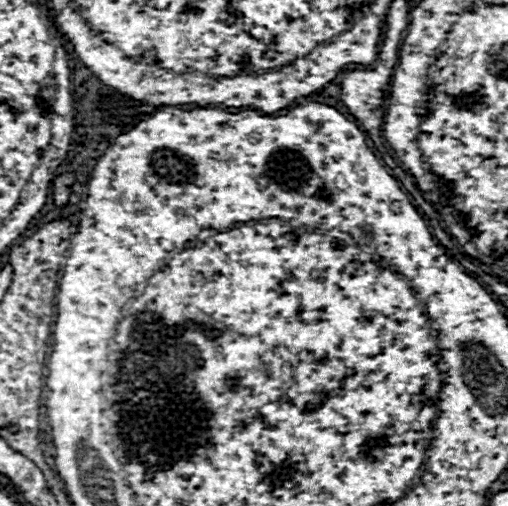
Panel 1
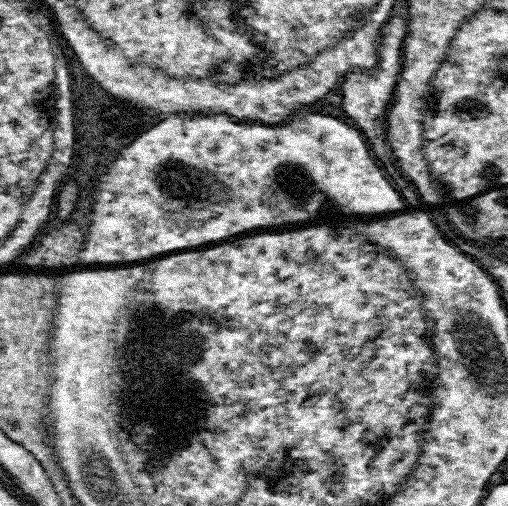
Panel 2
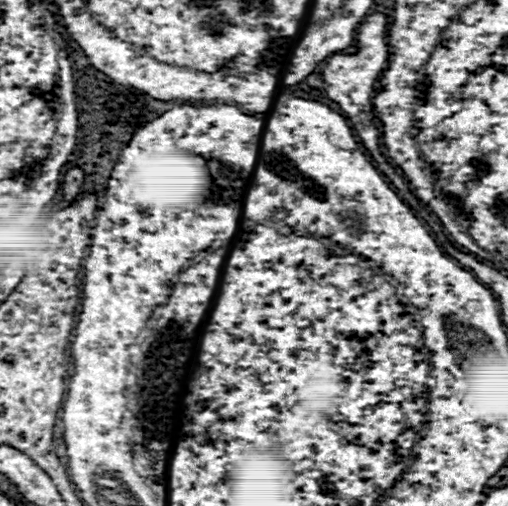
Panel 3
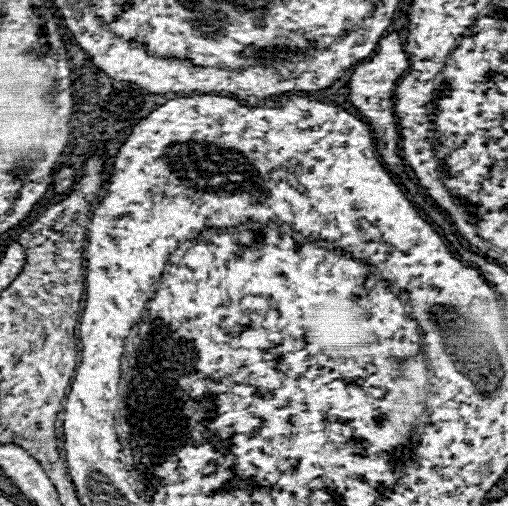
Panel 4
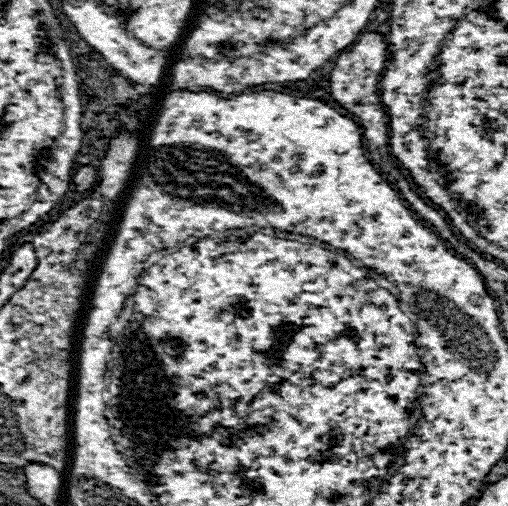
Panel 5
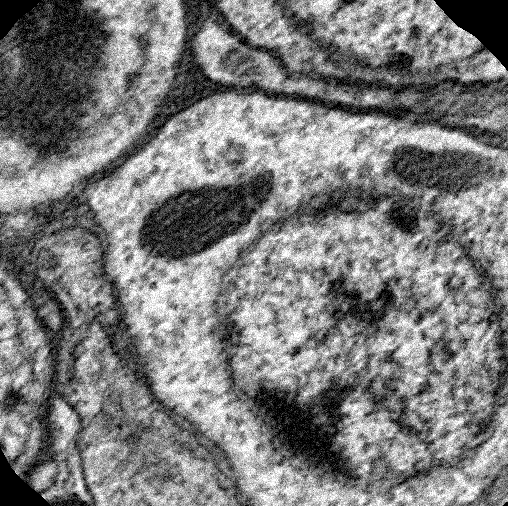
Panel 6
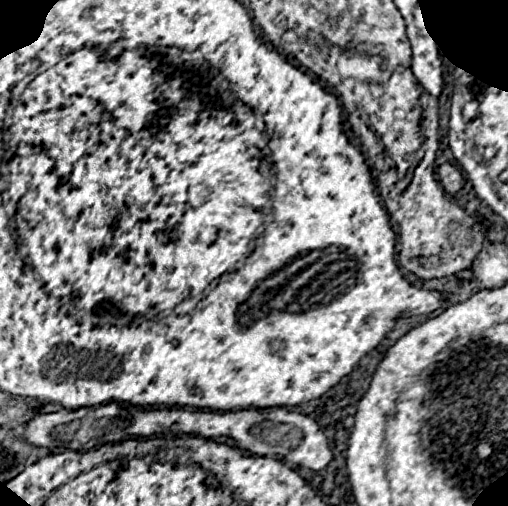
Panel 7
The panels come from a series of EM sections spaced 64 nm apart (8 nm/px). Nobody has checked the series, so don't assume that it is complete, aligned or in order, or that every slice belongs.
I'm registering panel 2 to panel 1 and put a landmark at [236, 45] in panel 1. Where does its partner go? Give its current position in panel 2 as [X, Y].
[237, 53]

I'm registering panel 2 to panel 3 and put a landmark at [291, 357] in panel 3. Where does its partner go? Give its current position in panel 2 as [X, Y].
[302, 349]

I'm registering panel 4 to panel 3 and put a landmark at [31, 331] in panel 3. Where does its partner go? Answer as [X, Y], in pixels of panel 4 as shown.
[39, 317]

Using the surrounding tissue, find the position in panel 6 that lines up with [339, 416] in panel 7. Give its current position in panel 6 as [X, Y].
[184, 77]

